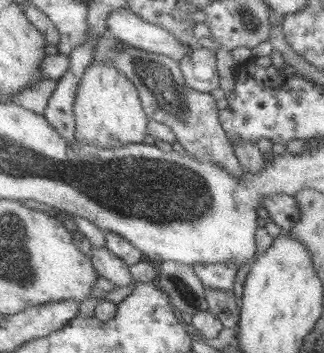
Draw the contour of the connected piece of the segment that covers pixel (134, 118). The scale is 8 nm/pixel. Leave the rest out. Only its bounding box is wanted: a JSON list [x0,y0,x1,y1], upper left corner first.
[75,60,150,148]

